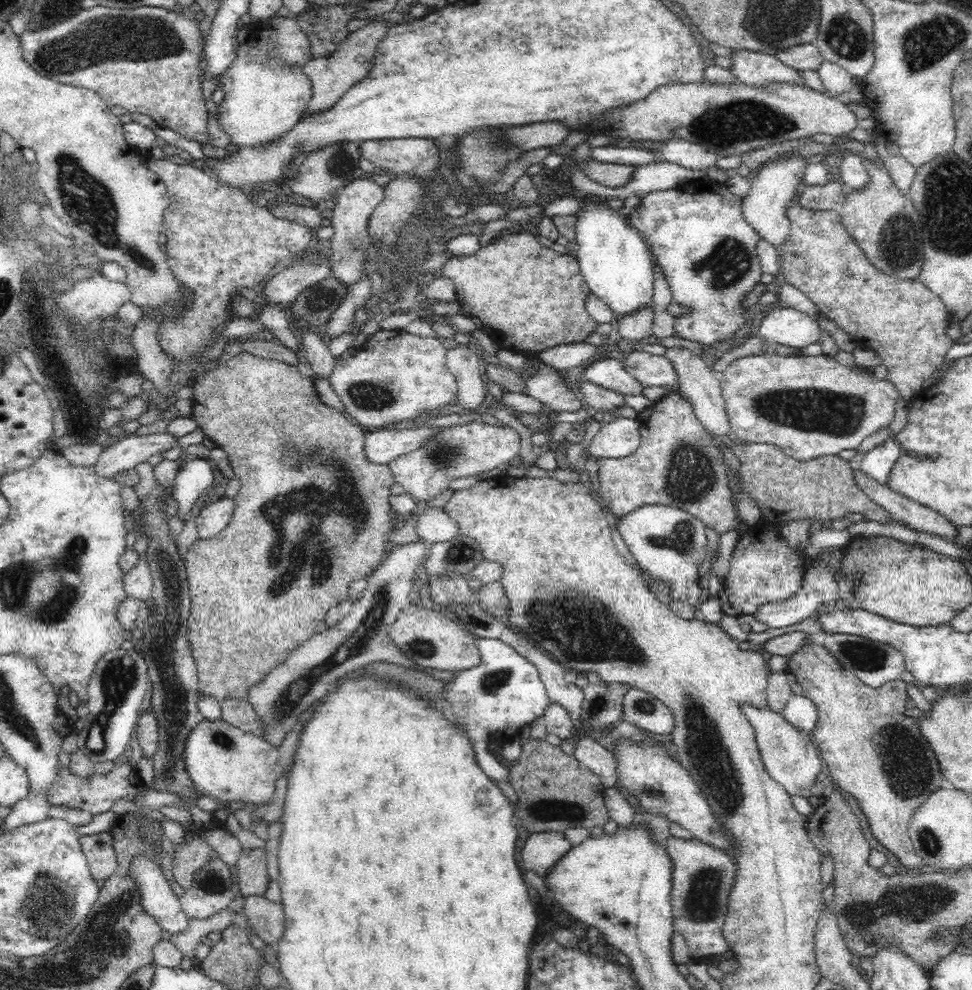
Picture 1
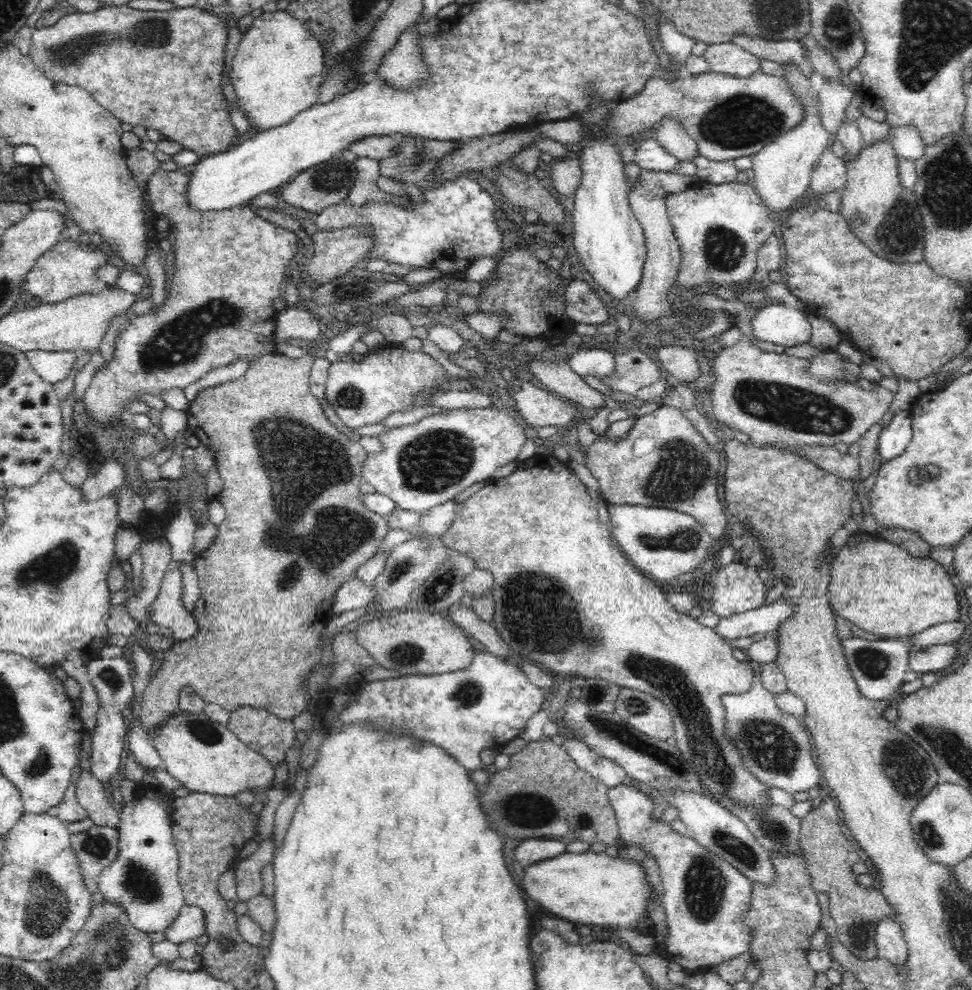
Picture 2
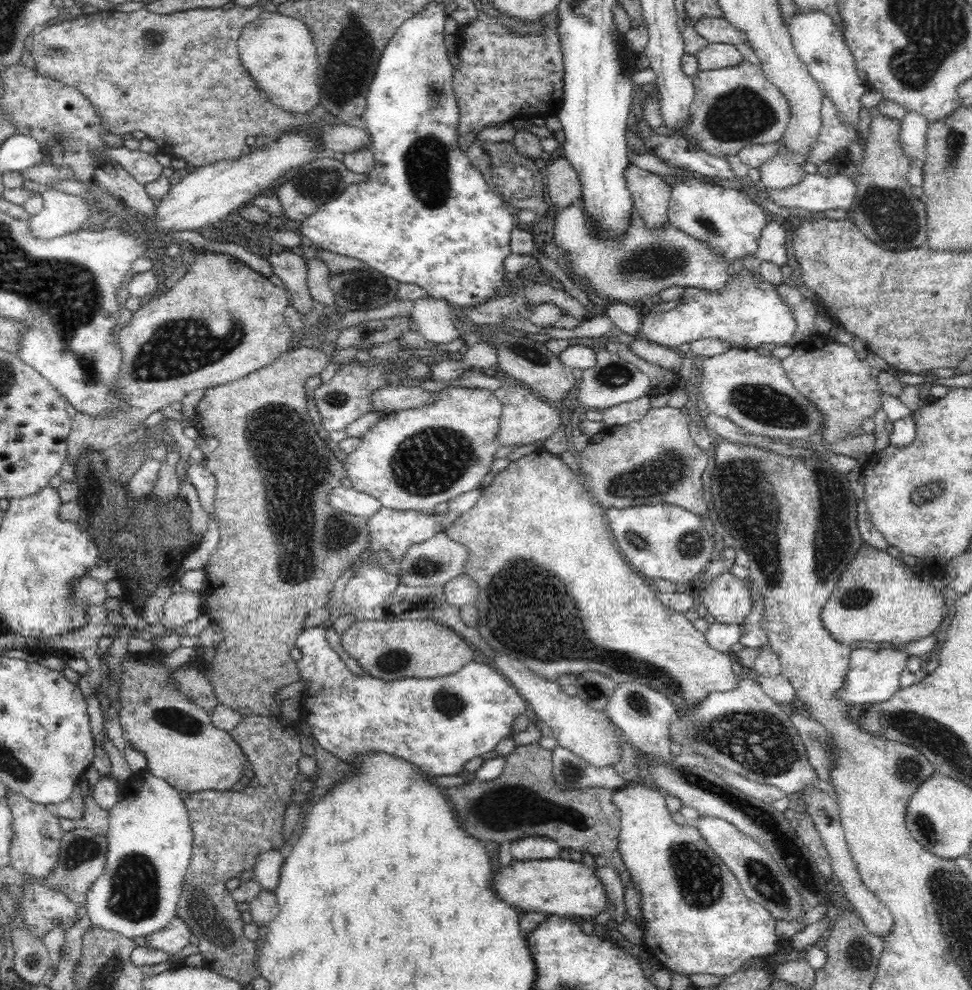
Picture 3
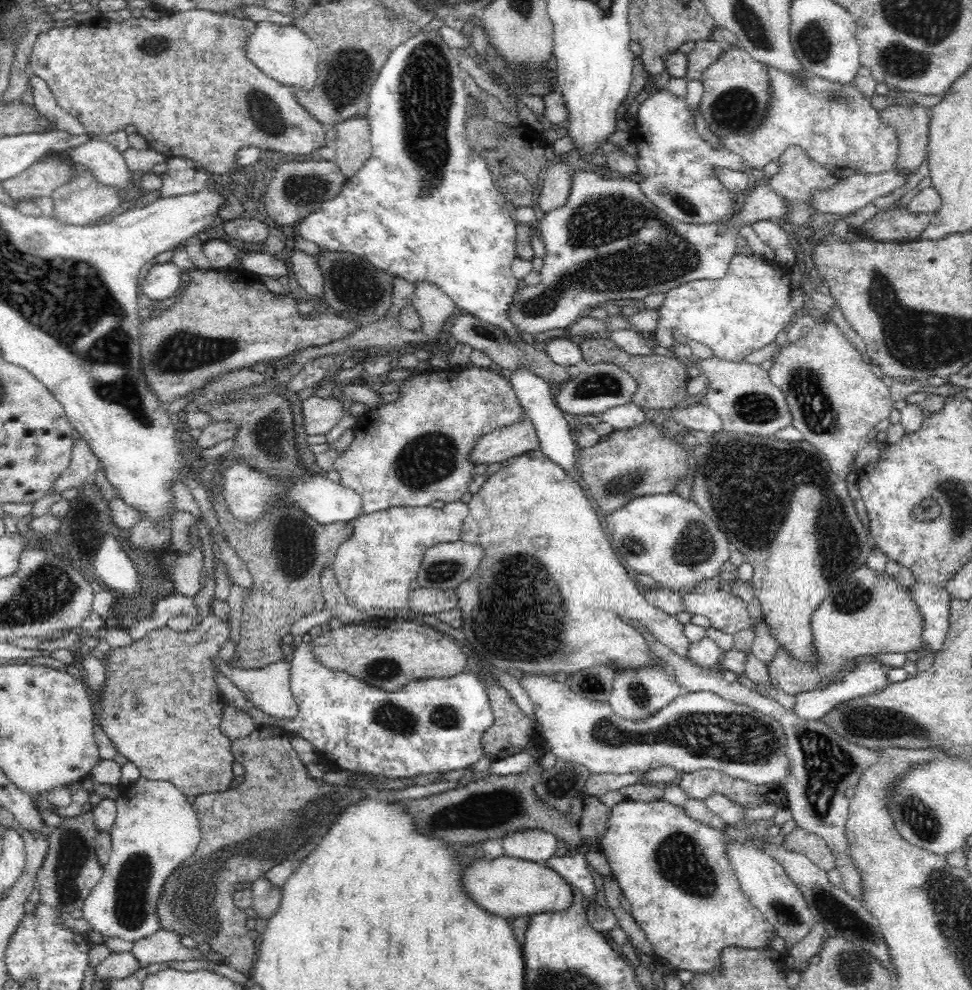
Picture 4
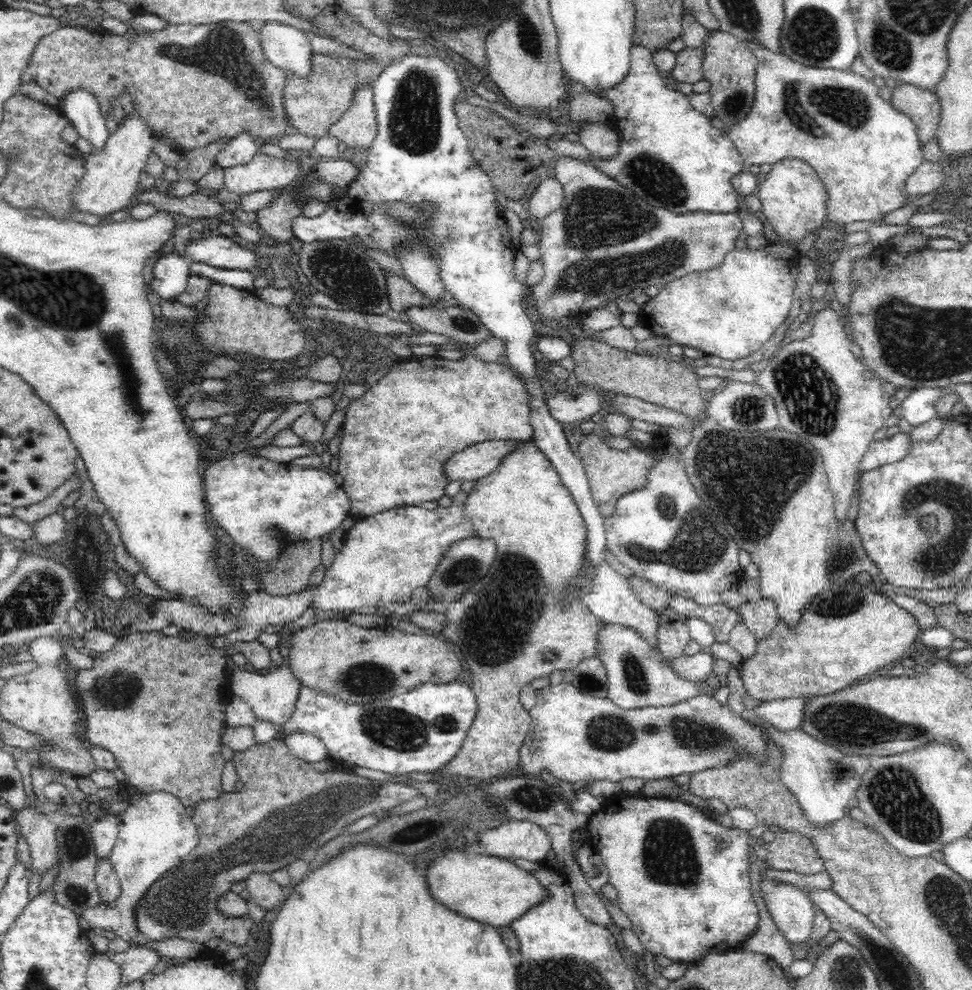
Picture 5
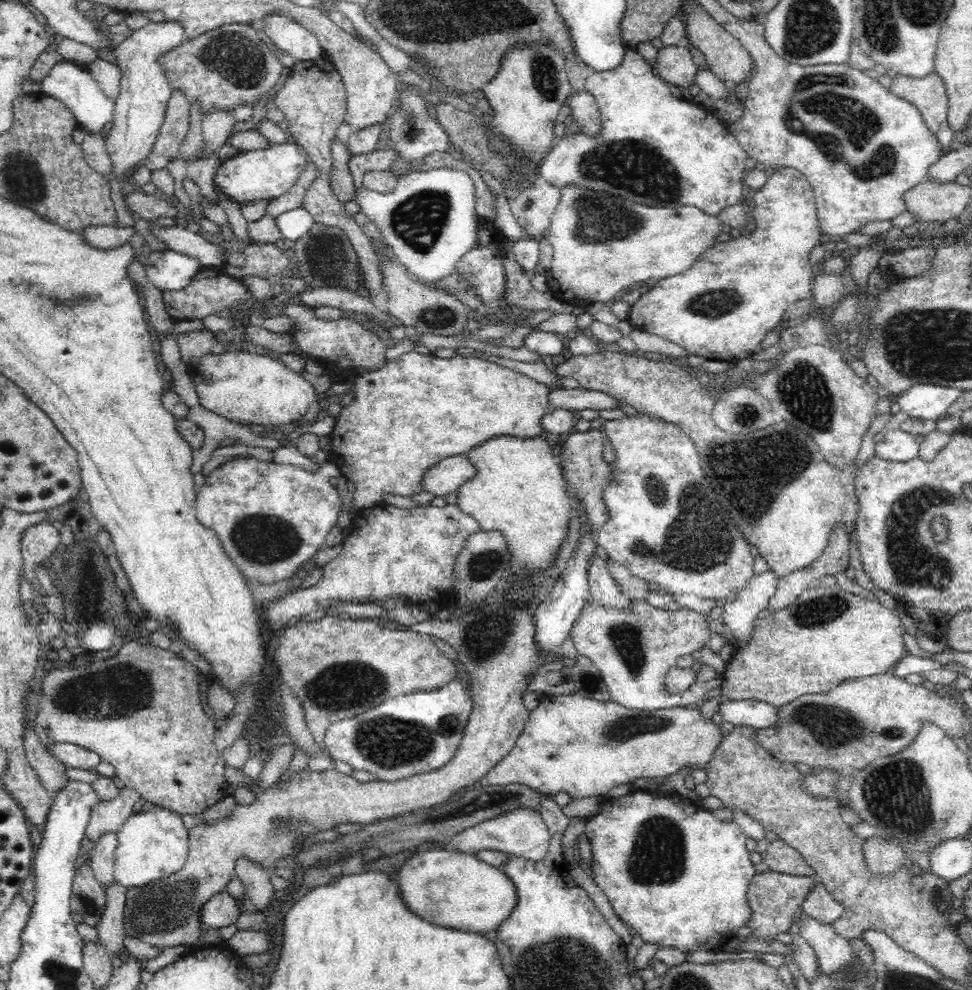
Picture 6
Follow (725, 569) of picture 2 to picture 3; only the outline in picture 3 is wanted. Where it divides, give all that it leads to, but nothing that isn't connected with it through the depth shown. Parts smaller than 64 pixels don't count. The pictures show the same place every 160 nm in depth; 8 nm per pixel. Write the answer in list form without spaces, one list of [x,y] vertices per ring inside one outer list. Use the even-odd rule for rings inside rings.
[[[722,574],[714,578],[704,590],[699,592],[699,597],[700,603],[707,608],[708,618],[724,625],[742,625],[753,603],[746,584],[742,579],[734,578],[732,574]]]

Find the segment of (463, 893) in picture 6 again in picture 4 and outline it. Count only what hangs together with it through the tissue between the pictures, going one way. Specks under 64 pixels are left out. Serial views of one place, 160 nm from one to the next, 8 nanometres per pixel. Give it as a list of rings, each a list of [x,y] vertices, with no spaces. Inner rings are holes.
[[[505,854],[493,859],[474,859],[461,873],[465,893],[485,912],[493,916],[515,920],[519,917],[562,911],[573,902],[570,886],[550,868],[538,866],[534,861],[508,857]]]

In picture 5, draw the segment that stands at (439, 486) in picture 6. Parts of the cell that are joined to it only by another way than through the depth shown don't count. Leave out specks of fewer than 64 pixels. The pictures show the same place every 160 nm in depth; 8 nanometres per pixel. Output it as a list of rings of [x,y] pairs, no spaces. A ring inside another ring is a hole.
[[[490,440],[456,452],[445,464],[447,484],[476,482],[489,476],[502,463],[502,458],[520,443],[516,440]]]

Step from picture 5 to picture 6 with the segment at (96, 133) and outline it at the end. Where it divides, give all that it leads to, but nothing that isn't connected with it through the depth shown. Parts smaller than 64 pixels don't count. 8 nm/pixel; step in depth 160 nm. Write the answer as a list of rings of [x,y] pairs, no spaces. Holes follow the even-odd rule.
[[[74,62],[56,64],[40,82],[41,91],[63,102],[76,117],[77,123],[89,132],[100,133],[104,124],[113,119],[115,101],[107,97],[98,82],[90,77],[85,68]]]

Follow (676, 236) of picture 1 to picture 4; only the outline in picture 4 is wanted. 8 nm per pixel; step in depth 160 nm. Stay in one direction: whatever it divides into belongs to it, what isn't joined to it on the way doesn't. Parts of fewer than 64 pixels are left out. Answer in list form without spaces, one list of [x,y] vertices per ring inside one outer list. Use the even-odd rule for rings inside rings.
[[[663,90],[654,92],[638,106],[636,127],[630,130],[635,143],[634,173],[644,180],[638,182],[642,193],[651,204],[664,211],[671,219],[688,224],[717,224],[730,220],[733,195],[716,176],[716,169],[746,172],[750,170],[746,161],[730,152],[722,141],[712,144],[701,138],[694,114],[699,107],[692,108],[684,97]]]

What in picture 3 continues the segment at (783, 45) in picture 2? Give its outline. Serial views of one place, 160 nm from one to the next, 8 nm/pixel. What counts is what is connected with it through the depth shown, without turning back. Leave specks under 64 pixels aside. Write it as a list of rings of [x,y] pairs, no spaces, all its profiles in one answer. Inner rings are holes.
[[[716,16],[714,19],[710,17],[698,19],[694,23],[694,29],[710,44],[746,44],[748,46],[745,33],[738,31],[724,17]]]

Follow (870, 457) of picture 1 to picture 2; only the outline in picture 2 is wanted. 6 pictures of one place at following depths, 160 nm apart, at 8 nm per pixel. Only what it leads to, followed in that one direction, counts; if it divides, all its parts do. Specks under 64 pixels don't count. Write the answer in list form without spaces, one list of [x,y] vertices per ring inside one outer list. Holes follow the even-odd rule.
[[[899,411],[895,413],[878,438],[881,462],[886,462],[886,460],[904,453],[911,442],[913,432],[909,412]]]

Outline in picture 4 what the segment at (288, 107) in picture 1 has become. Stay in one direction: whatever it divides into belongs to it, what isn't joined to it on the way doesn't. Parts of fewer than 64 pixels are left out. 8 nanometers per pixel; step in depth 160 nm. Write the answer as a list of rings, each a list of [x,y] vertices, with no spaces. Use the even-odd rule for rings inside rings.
[[[258,22],[257,28],[246,43],[246,52],[251,63],[268,77],[291,88],[312,90],[319,74],[319,57],[316,43],[296,27],[278,26]]]

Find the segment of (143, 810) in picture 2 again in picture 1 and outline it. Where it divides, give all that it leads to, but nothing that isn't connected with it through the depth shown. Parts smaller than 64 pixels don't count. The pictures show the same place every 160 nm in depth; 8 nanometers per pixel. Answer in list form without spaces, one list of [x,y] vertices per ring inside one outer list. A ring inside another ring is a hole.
[[[137,855],[132,860],[128,876],[141,890],[142,909],[162,931],[176,935],[188,929],[189,920],[182,911],[180,898],[166,879],[160,861],[154,864],[151,859]]]

